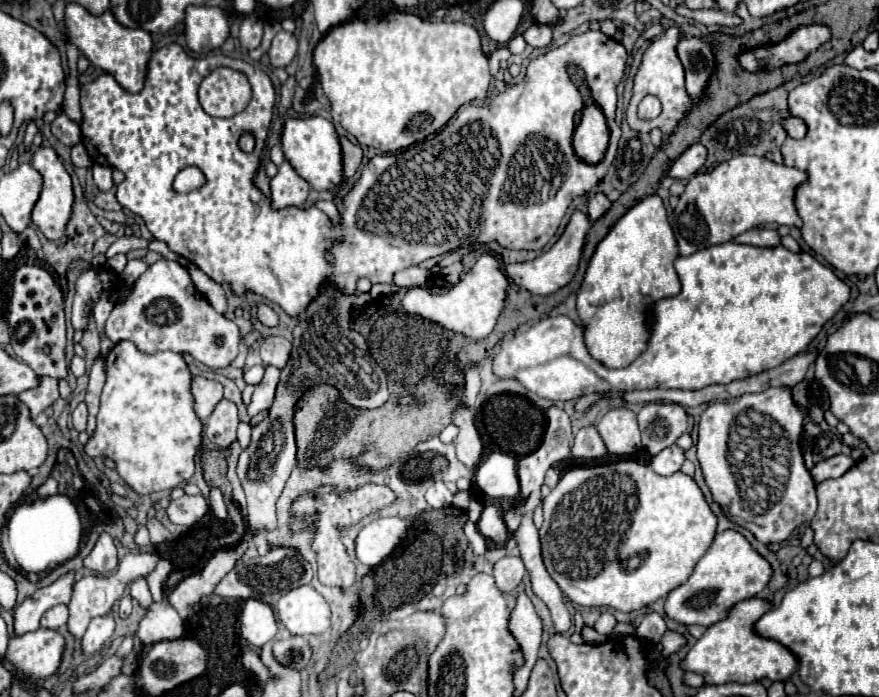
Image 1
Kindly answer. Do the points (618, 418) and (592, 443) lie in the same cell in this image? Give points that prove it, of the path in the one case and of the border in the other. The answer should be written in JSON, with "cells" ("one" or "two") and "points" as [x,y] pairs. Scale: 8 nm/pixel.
{"cells":"two","points":[[594,426],[600,433],[612,457]]}

